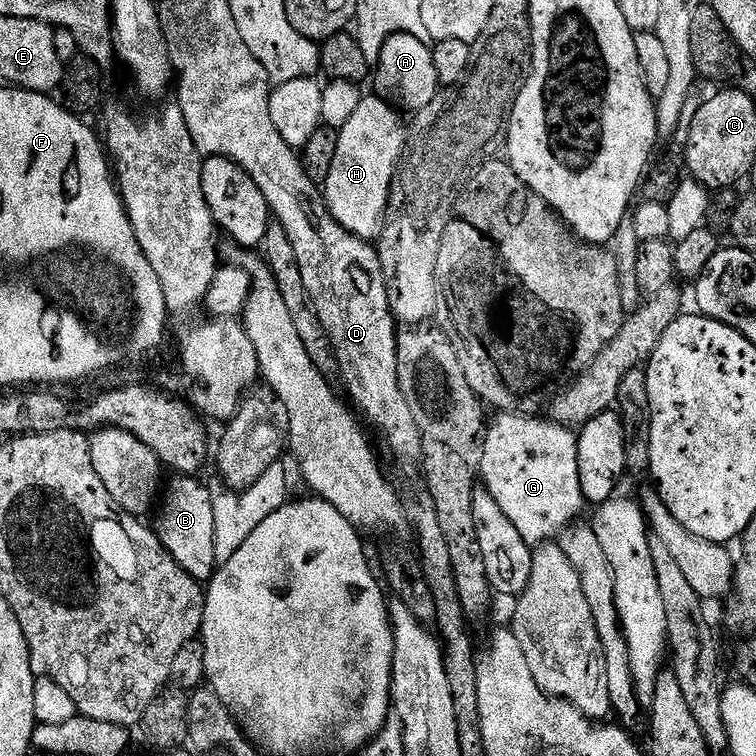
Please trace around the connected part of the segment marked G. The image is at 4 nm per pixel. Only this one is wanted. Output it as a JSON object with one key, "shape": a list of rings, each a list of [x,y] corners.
{"shape":[[[499,413],[495,418],[485,433],[481,481],[530,546],[551,541],[586,508],[578,476],[577,433],[537,417]]]}

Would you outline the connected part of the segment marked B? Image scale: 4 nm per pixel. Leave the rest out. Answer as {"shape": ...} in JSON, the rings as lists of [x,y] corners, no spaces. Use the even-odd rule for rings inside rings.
{"shape":[[[177,475],[176,480],[167,481],[166,487],[162,492],[162,503],[159,505],[160,517],[154,523],[154,531],[158,539],[162,542],[162,546],[170,554],[170,558],[174,558],[174,562],[178,562],[178,566],[182,566],[182,570],[186,574],[190,574],[190,578],[201,582],[211,580],[212,575],[216,572],[218,561],[216,558],[216,543],[214,542],[214,495],[213,489],[208,489],[206,485],[196,476]]]}

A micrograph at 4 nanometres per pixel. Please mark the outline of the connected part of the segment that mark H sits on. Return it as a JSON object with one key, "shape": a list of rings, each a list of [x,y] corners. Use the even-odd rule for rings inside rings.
{"shape":[[[368,94],[361,99],[350,122],[339,129],[337,152],[330,176],[322,185],[322,195],[334,219],[359,240],[379,241],[384,228],[384,213],[388,210],[392,182],[408,146],[408,128],[402,117],[387,101]]]}

